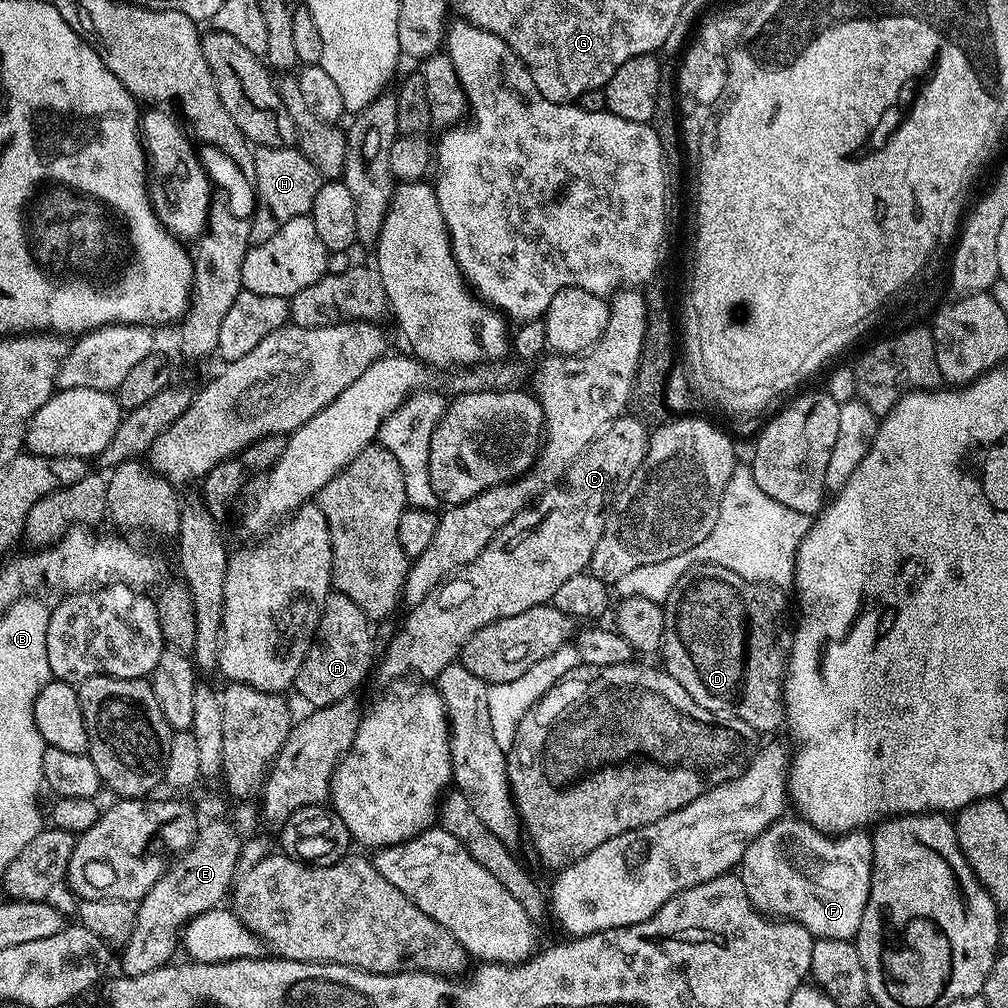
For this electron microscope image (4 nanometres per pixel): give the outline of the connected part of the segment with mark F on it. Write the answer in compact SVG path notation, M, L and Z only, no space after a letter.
M803 818L775 820L762 834L748 843L738 865L738 875L750 902L760 912L793 920L806 926L814 938L852 940L862 926L862 914L872 885L872 837L864 830L851 830L833 838Z

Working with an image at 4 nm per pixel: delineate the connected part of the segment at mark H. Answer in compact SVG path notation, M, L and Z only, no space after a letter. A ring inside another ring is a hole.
M257 147L252 153L254 158L254 174L251 179L255 185L256 208L252 213L250 240L252 244L266 242L266 238L274 238L278 230L290 218L298 218L311 213L314 198L322 183L320 172L300 152L299 147L286 148Z

